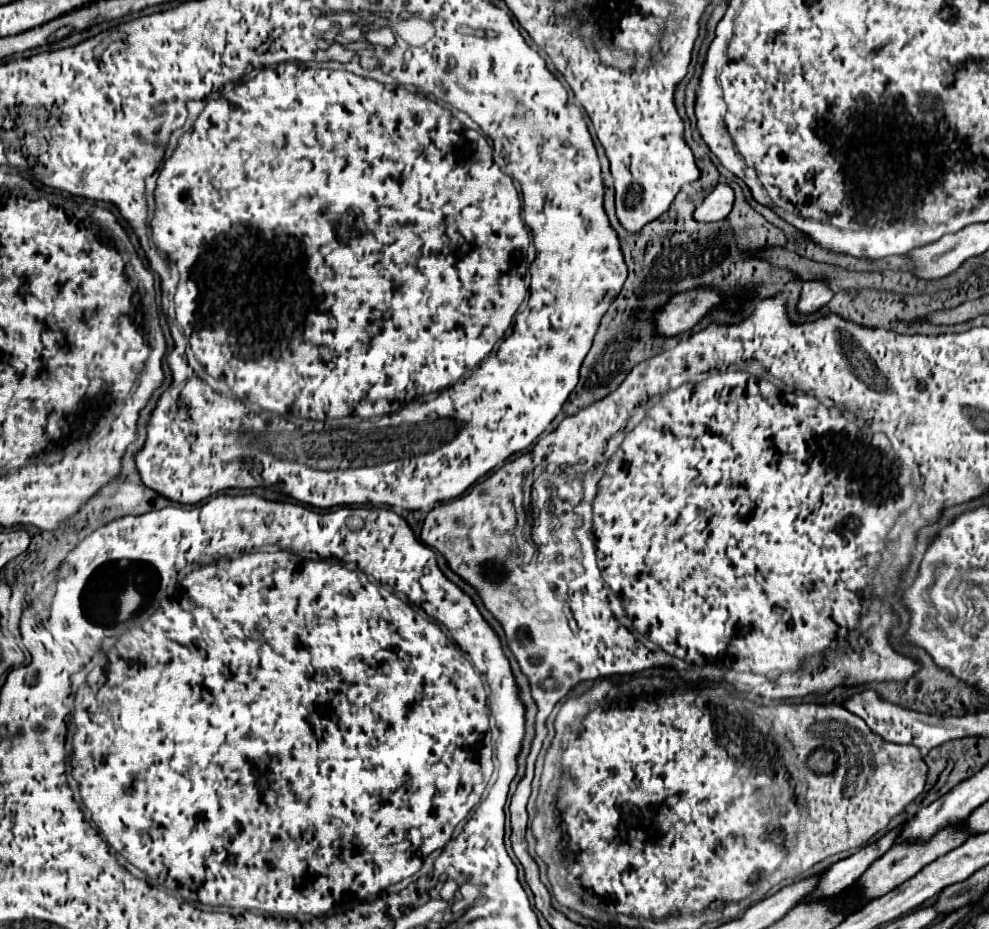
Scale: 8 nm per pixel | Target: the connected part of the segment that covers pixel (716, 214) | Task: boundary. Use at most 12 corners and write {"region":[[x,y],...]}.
{"region":[[721,183],[693,211],[699,223],[725,219],[735,199]]}

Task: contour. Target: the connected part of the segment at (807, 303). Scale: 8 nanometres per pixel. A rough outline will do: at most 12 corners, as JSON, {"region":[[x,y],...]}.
{"region":[[825,281],[803,283],[797,313],[811,315],[825,307],[833,289]]}

